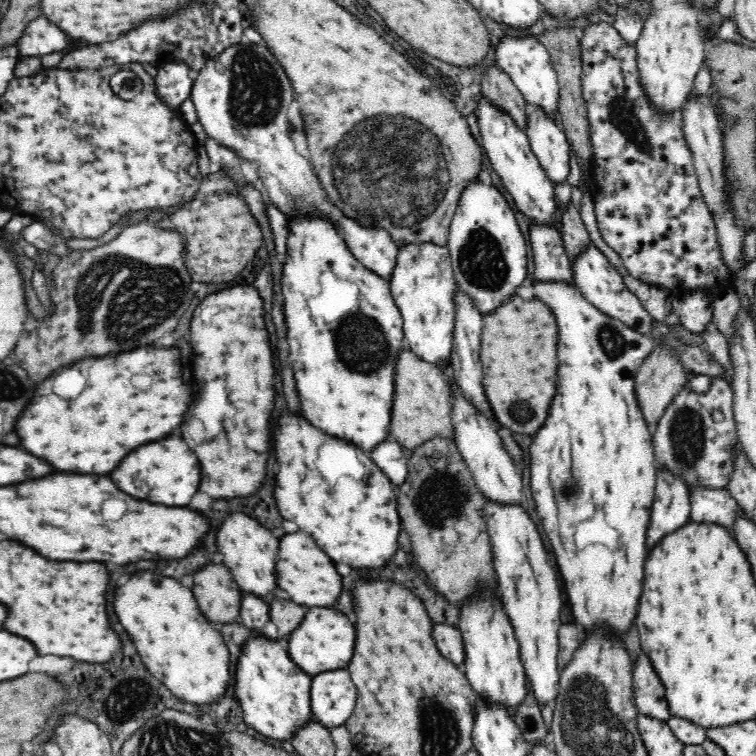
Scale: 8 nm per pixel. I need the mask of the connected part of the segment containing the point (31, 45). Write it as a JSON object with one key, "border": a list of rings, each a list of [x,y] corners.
{"border":[[[46,15],[35,18],[24,30],[16,43],[20,56],[42,56],[50,52],[60,52],[70,46],[71,38]]]}

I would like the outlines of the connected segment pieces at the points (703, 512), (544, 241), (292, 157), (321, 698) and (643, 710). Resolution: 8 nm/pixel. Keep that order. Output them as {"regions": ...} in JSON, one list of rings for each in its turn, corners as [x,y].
{"regions":[[[[727,488],[690,492],[691,522],[694,524],[718,524],[733,533],[734,524],[740,512],[738,503]]],[[[530,225],[530,246],[532,247],[532,260],[534,260],[534,277],[538,282],[549,282],[550,284],[571,284],[574,288],[577,288],[576,283],[574,283],[574,272],[573,266],[568,259],[566,251],[563,247],[563,239],[561,236],[561,231],[557,227],[534,227]]],[[[243,41],[224,49],[194,74],[190,96],[206,133],[246,160],[258,160],[257,173],[266,194],[290,221],[298,216],[319,216],[337,225],[327,192],[312,166],[294,149],[288,106],[296,98],[284,67],[268,47]]],[[[346,670],[316,676],[311,692],[312,714],[328,729],[344,725],[356,706],[356,688]]],[[[643,652],[633,668],[633,690],[639,716],[660,722],[669,721],[671,715],[668,702],[664,699],[664,685]]]]}

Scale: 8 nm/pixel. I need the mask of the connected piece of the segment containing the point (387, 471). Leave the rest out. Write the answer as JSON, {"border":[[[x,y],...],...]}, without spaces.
{"border":[[[391,438],[384,440],[367,455],[393,485],[399,487],[407,480],[409,460],[404,457],[402,446],[396,441]]]}

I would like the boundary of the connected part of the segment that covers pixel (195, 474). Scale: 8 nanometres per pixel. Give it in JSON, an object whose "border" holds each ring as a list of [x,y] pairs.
{"border":[[[174,436],[168,440],[140,446],[136,448],[136,452],[130,452],[112,472],[112,480],[118,488],[122,488],[122,492],[134,498],[144,498],[152,504],[188,506],[200,486],[200,462],[196,460],[188,444],[180,436]]]}

